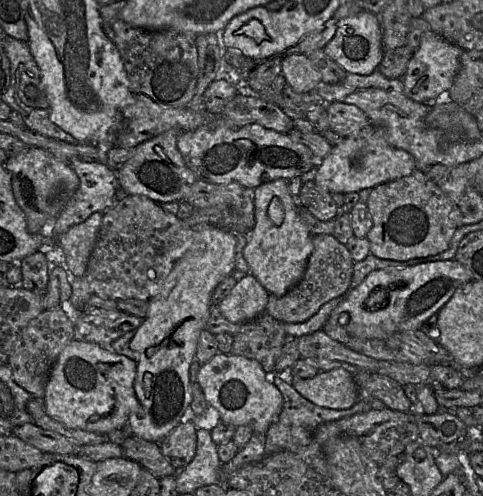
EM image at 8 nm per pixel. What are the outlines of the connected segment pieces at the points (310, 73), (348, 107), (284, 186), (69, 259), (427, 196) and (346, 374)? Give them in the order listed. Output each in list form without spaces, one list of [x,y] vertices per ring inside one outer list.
[[[290,53],[280,58],[281,75],[295,93],[314,91],[321,75],[305,54]]]
[[[329,103],[327,114],[331,130],[342,137],[356,133],[371,124],[367,115],[351,104]]]
[[[277,179],[254,189],[255,224],[250,230],[243,255],[250,274],[276,296],[285,295],[303,277],[313,252],[312,236],[298,212],[296,199],[288,189],[288,180]]]
[[[95,212],[84,222],[72,226],[58,238],[55,238],[56,245],[60,247],[63,264],[70,276],[81,277],[85,275],[102,219],[103,212]]]
[[[417,169],[406,177],[374,187],[366,204],[373,220],[366,238],[370,242],[370,253],[378,258],[405,261],[442,253],[449,248],[458,227],[454,219],[454,208],[449,199],[436,183],[427,179],[424,171]]]
[[[344,368],[321,371],[310,379],[294,375],[288,379],[302,396],[319,406],[348,409],[359,400],[355,376]]]

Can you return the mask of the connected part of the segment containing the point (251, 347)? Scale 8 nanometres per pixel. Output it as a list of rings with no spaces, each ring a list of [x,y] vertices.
[[[267,312],[244,322],[241,330],[233,335],[230,353],[256,360],[267,374],[271,373],[288,337],[283,323]]]

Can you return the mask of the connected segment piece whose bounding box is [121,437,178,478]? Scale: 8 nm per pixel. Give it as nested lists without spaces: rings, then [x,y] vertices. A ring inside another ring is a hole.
[[[128,437],[122,443],[121,448],[126,458],[137,462],[158,478],[175,476],[178,471],[162,454],[159,443]]]

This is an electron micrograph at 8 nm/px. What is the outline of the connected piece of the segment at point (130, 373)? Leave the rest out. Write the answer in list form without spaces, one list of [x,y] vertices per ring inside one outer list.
[[[74,339],[61,352],[52,366],[42,398],[46,413],[71,429],[107,434],[124,429],[130,415],[139,411],[141,404],[134,390],[137,362],[109,351],[94,342]]]

